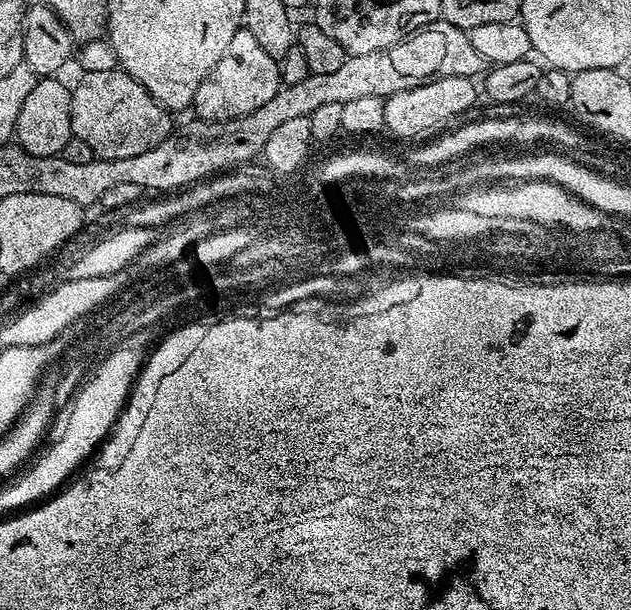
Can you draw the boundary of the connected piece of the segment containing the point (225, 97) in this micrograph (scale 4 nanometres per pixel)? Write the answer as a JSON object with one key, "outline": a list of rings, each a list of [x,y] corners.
{"outline":[[[242,27],[235,31],[227,51],[223,51],[223,59],[211,67],[211,75],[199,83],[191,109],[203,121],[230,121],[251,115],[251,111],[259,111],[259,107],[268,103],[282,87],[278,58],[267,55],[267,51],[263,51],[252,37],[251,31]]]}

